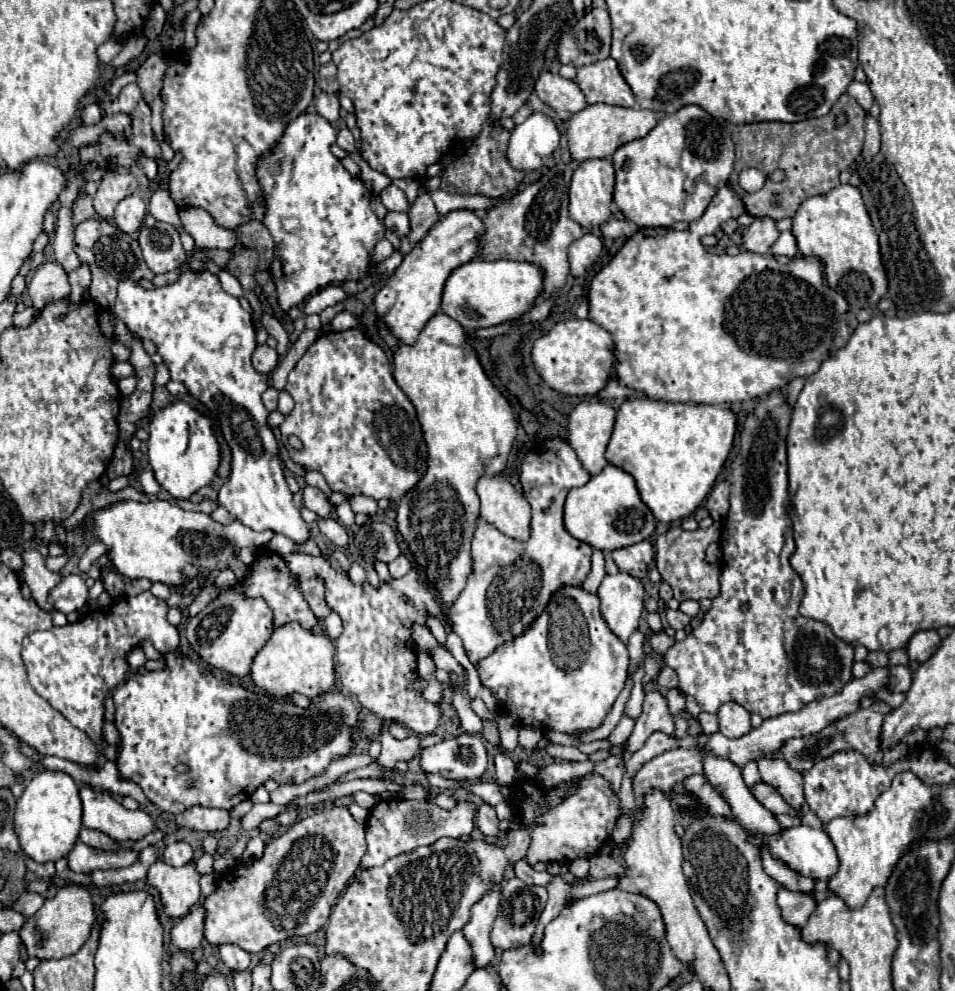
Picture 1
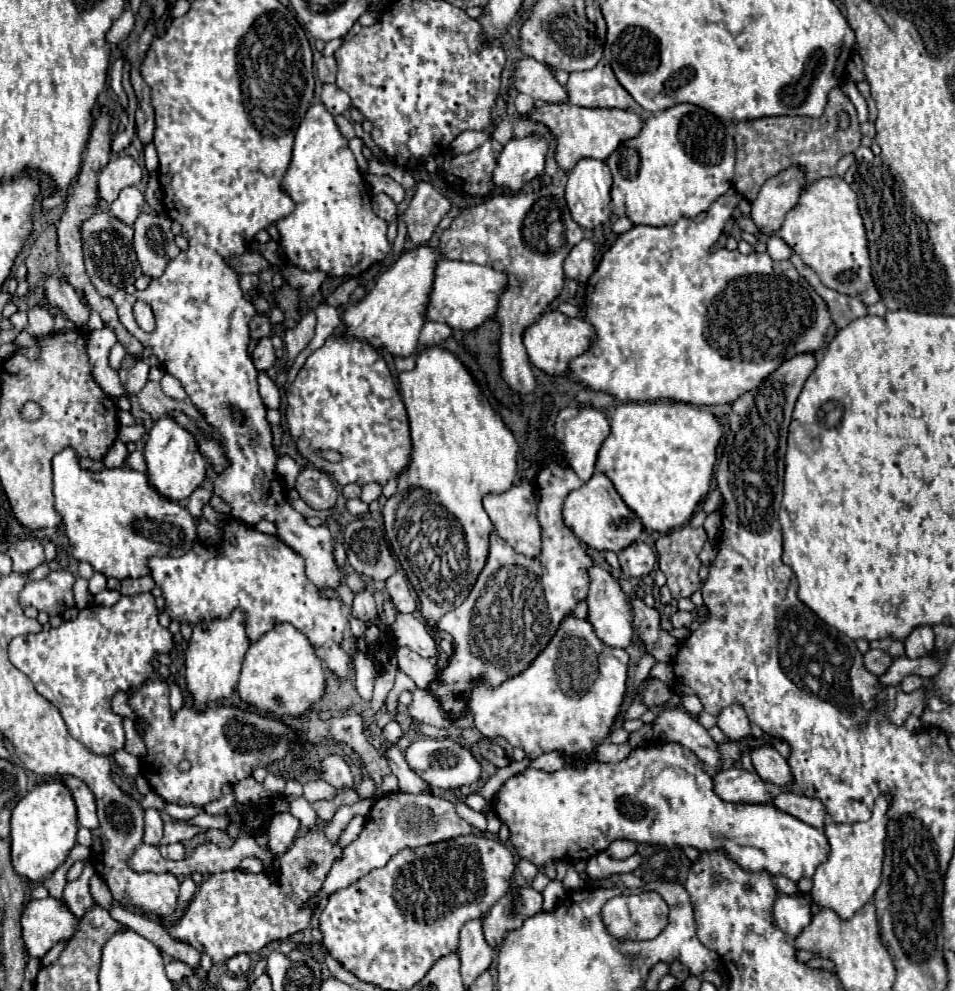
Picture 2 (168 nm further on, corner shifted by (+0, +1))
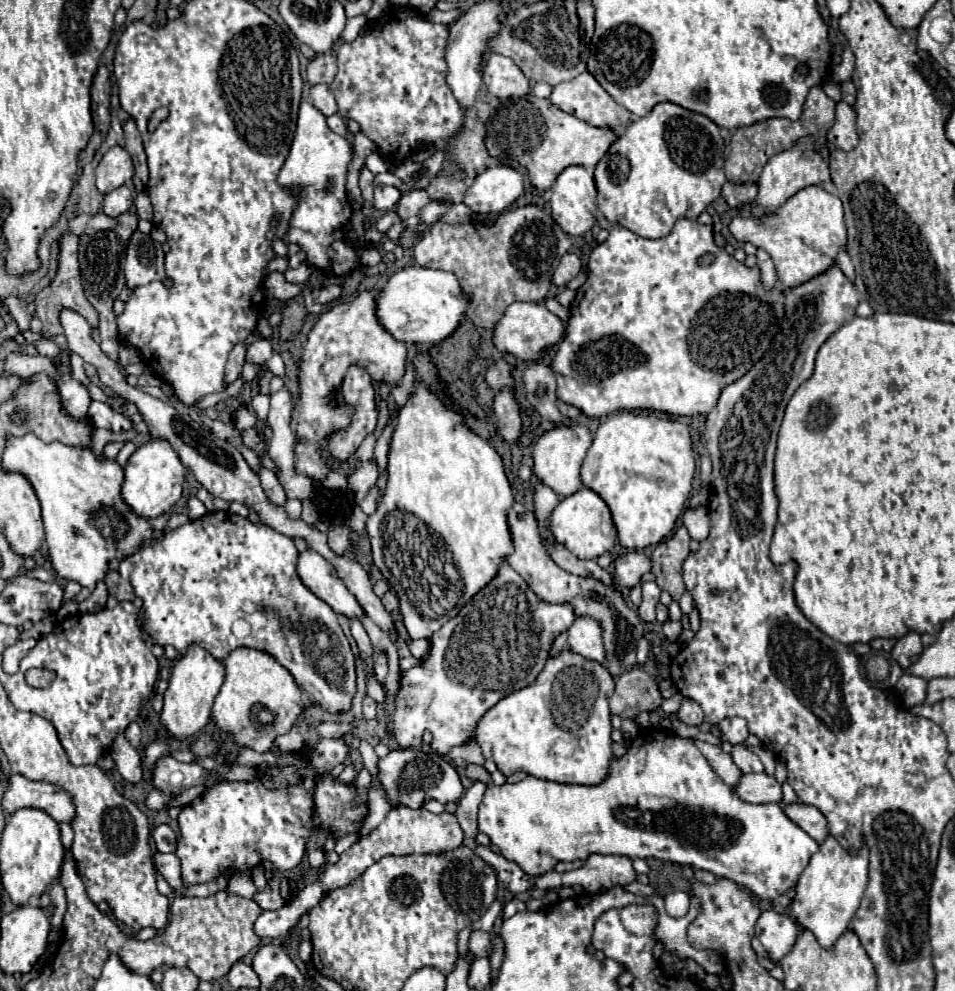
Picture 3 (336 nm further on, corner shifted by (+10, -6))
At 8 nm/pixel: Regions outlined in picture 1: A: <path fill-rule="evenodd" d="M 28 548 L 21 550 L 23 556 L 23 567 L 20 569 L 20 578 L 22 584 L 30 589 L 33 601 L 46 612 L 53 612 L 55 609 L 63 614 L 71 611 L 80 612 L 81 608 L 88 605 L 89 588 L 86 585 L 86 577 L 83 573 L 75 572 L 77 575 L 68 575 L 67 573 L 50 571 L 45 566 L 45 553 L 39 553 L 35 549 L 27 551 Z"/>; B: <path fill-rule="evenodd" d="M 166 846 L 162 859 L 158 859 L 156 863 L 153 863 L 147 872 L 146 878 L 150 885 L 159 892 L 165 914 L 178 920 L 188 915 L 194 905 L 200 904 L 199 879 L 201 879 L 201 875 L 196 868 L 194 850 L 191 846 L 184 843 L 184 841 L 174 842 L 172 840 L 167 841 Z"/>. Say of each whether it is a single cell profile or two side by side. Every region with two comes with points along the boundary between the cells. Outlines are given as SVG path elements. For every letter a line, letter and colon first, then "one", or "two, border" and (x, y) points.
A: two, border (64, 574), (48, 595), (48, 600), (54, 609)
B: two, border (160, 859), (173, 866), (181, 866), (190, 860), (194, 861)

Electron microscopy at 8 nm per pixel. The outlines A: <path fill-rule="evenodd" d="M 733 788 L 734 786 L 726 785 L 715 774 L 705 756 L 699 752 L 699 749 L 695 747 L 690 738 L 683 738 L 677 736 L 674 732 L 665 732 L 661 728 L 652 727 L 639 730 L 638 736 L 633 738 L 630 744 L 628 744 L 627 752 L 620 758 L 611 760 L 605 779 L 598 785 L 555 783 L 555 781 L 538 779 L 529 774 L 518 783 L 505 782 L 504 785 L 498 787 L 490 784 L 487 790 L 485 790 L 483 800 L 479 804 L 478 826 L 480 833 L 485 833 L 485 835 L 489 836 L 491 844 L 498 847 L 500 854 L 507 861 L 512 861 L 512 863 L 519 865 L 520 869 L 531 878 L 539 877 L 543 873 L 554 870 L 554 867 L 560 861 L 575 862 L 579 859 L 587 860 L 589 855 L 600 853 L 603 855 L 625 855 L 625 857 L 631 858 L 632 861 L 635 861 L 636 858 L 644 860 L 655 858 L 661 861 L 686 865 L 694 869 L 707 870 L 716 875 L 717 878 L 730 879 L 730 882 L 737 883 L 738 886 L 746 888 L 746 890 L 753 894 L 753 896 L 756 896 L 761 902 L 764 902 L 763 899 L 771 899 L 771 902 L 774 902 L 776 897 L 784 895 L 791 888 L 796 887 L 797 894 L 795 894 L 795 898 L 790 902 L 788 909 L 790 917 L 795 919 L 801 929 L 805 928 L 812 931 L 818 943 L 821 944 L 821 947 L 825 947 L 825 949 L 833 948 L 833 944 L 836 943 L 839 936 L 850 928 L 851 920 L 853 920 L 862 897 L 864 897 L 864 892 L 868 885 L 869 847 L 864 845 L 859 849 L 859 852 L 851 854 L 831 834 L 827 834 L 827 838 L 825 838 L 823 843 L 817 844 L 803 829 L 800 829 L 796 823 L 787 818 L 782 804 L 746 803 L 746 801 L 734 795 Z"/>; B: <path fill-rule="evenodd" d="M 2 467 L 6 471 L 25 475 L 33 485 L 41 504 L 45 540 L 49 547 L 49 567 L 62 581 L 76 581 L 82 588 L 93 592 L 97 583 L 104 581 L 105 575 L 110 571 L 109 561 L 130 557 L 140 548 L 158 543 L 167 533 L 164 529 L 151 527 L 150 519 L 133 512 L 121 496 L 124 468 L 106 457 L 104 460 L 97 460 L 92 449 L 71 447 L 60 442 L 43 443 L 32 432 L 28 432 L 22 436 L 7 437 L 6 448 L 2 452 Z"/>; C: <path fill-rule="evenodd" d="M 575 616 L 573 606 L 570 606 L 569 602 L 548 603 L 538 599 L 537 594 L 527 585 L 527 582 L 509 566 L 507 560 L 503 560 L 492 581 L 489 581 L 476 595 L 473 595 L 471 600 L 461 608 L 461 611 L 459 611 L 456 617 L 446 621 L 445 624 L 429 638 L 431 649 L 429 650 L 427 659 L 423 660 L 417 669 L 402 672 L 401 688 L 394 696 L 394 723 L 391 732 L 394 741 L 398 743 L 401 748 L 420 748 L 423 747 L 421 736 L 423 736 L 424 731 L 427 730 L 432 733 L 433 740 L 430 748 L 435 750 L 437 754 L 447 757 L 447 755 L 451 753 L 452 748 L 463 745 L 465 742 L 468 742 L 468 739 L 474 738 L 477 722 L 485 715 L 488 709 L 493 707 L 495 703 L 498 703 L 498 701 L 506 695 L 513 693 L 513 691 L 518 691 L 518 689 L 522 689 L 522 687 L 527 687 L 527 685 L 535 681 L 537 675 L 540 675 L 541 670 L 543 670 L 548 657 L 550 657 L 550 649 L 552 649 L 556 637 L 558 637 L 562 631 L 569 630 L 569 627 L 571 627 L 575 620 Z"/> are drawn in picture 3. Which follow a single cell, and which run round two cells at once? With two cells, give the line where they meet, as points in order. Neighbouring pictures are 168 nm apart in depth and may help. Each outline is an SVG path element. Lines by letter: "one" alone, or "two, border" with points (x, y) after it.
A: two, border (819, 844), (800, 872), (796, 886)
B: one
C: one

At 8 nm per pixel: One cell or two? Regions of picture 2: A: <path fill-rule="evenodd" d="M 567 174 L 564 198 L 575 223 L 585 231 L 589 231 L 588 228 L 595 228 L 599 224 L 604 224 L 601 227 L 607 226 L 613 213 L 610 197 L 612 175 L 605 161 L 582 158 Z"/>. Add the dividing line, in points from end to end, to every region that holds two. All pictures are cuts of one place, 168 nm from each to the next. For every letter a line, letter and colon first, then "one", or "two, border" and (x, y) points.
A: one

